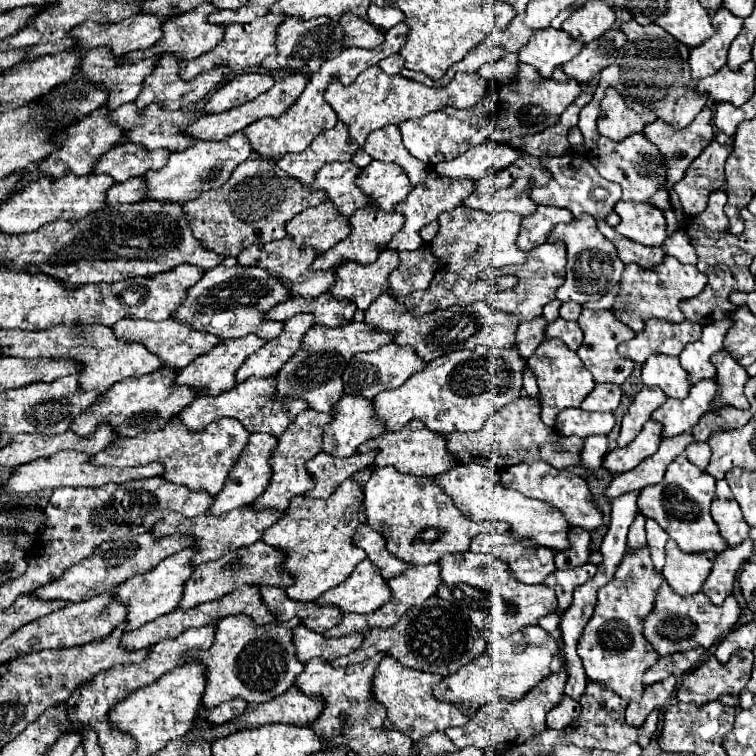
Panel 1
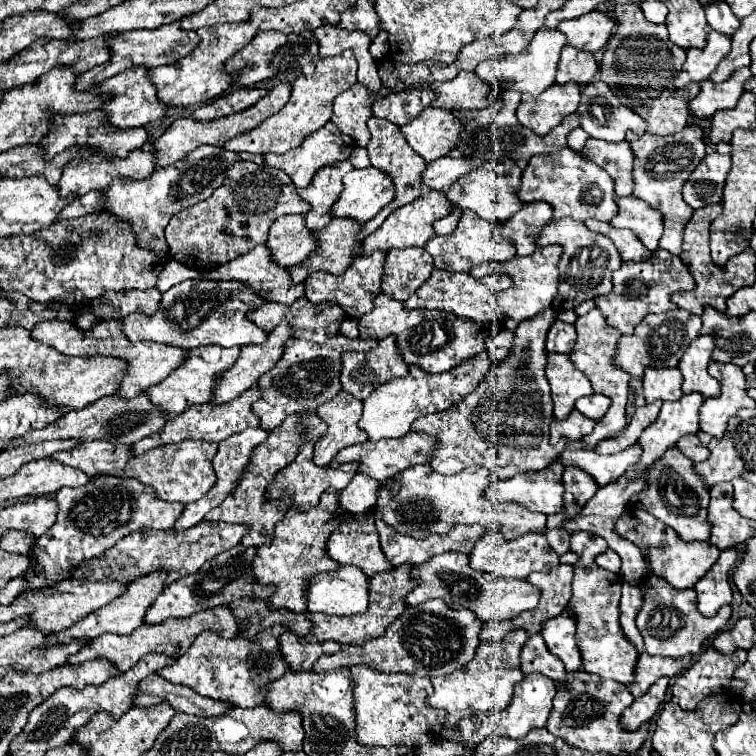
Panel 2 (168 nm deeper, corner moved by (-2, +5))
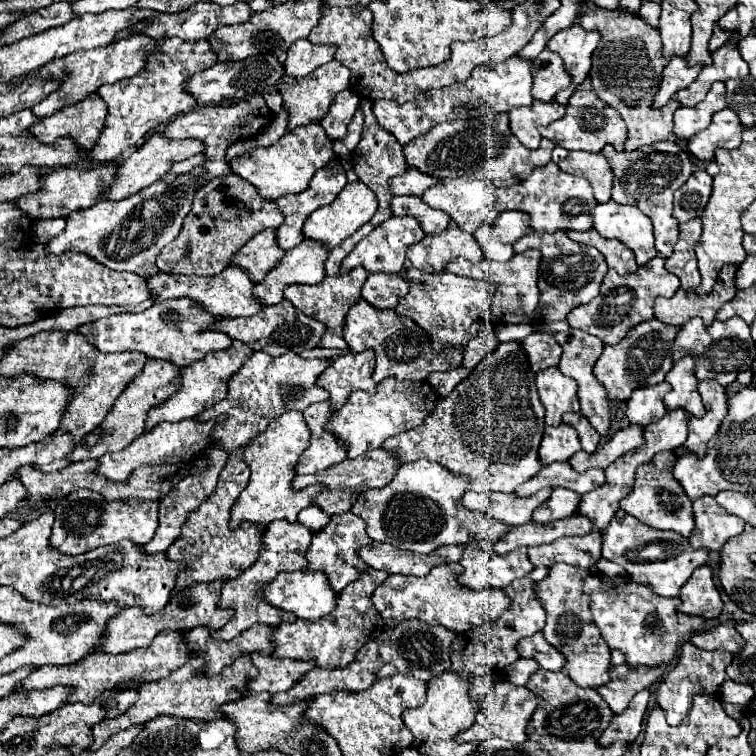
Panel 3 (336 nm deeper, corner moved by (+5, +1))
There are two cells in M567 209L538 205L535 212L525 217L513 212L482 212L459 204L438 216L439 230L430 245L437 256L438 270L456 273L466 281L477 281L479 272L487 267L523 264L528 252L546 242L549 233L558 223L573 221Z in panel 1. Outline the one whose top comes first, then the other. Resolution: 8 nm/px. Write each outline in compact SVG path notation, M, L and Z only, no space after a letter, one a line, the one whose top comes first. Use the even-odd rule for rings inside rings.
M459 204L438 216L439 230L430 245L437 256L438 270L456 273L466 281L477 281L479 272L487 267L500 268L504 265L523 264L528 251L517 247L517 236L524 217L513 212L482 212Z
M538 205L535 212L521 220L517 247L530 252L536 246L546 242L549 233L558 223L567 224L573 221L573 213L567 209Z

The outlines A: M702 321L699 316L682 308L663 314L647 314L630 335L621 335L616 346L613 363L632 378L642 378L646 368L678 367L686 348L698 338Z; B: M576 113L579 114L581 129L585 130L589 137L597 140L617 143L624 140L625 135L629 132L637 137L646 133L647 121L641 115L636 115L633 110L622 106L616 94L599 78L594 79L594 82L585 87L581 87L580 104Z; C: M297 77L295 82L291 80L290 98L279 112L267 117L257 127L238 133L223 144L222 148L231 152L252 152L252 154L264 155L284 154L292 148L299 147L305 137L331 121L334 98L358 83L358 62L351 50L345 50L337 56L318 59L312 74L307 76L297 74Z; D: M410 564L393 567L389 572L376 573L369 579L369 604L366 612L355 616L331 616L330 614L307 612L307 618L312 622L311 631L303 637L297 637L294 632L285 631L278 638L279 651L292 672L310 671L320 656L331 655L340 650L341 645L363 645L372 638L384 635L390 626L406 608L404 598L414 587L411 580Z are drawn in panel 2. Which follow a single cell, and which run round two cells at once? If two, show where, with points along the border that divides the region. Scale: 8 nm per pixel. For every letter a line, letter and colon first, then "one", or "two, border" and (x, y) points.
A: one
B: one
C: one
D: two, border (300, 637), (299, 640), (304, 644), (334, 640), (340, 645)

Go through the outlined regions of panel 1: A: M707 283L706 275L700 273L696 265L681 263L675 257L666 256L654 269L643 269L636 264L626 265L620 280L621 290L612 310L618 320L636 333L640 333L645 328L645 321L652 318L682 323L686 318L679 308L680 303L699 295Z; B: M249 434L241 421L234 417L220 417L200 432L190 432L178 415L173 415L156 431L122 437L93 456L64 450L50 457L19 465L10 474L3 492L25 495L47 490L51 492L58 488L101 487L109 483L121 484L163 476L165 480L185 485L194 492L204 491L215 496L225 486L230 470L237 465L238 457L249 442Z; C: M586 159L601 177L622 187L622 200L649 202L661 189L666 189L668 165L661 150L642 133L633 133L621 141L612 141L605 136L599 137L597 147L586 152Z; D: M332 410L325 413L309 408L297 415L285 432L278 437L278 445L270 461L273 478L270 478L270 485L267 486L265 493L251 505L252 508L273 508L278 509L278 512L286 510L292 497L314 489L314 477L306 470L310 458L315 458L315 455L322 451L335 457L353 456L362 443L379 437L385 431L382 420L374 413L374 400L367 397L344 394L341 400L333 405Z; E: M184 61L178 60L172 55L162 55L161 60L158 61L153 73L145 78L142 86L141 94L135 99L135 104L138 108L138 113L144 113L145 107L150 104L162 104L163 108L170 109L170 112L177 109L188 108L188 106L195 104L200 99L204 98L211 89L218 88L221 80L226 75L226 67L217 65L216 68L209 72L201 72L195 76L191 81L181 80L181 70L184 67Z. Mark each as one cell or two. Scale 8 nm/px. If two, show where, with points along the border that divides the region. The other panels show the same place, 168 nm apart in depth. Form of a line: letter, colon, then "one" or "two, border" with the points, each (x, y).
A: one
B: two, border (90, 456), (89, 460), (92, 463), (117, 467), (156, 460), (162, 466), (162, 475)
C: one
D: two, border (333, 410), (331, 420), (322, 429), (322, 450)
E: one

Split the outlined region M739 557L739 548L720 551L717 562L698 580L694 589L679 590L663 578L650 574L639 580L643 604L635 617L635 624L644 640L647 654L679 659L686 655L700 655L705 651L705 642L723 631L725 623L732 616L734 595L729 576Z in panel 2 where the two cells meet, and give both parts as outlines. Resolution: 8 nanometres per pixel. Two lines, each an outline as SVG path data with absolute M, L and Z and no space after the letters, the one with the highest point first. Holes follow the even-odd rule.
M739 548L720 551L720 556L705 576L695 584L697 608L702 616L714 616L720 608L732 604L733 591L729 582L732 569L739 561Z
M650 574L639 581L643 604L635 617L635 624L644 640L645 651L650 656L679 659L686 655L700 655L705 651L705 642L723 631L725 623L732 616L731 605L723 606L714 616L702 616L697 608L695 589L679 590L663 578Z

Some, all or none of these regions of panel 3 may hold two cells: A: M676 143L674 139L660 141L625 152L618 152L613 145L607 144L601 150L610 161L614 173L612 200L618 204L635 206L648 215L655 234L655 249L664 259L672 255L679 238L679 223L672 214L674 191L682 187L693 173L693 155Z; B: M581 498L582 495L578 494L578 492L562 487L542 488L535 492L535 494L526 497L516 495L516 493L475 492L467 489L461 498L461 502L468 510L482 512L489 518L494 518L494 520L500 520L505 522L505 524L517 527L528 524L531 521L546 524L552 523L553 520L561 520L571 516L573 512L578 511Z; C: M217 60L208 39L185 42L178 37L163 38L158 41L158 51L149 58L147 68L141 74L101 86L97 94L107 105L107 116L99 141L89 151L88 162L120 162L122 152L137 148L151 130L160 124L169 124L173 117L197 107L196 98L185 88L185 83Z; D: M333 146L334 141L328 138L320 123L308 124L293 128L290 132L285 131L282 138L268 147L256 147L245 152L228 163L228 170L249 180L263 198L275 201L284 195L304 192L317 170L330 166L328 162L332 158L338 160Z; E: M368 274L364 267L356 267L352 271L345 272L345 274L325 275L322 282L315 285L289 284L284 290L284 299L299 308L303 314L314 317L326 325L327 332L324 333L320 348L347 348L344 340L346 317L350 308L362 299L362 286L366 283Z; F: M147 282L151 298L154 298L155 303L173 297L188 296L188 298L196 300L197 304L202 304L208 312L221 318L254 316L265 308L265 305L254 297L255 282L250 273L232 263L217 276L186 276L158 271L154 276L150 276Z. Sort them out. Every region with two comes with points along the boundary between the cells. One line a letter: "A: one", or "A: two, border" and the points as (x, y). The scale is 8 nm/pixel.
A: one
B: two, border (553, 488), (547, 498), (531, 513), (532, 520)
C: one
D: one
E: one
F: one

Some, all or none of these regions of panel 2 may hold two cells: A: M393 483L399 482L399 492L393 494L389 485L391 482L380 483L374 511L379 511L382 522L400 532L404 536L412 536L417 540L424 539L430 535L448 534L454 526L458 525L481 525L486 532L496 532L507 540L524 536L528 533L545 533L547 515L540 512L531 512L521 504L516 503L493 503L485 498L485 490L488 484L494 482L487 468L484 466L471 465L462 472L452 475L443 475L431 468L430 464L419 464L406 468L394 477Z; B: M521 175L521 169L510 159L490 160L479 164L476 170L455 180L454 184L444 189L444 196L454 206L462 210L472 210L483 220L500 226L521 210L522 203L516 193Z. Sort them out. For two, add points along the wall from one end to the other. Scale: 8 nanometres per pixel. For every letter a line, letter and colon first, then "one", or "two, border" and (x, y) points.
A: one
B: one

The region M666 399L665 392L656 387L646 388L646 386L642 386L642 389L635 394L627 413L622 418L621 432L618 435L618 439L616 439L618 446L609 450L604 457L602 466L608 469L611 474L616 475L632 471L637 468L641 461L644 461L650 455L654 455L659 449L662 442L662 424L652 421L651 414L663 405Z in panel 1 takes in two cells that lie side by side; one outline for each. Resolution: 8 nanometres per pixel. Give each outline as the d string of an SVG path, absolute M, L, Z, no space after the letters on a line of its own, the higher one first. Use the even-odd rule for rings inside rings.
M642 386L642 389L635 394L627 413L622 418L621 432L616 439L616 444L619 447L628 446L641 432L645 423L651 420L651 414L663 405L666 399L665 392L662 392L661 388Z
M649 420L628 446L609 450L603 461L603 467L616 475L632 471L646 457L654 455L662 442L662 424Z

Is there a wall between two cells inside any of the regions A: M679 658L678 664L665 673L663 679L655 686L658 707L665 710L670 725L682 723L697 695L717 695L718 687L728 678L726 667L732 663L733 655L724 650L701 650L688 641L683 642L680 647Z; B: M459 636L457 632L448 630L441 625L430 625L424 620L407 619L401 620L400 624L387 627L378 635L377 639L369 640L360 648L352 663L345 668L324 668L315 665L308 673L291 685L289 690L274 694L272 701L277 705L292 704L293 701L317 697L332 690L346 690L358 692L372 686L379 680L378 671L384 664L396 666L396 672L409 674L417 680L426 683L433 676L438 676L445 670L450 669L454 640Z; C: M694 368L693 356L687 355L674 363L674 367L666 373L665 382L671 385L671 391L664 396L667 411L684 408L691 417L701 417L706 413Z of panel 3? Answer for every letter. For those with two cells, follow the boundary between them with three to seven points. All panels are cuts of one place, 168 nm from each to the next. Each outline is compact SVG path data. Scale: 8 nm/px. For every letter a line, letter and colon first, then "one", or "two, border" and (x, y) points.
A: one
B: one
C: one

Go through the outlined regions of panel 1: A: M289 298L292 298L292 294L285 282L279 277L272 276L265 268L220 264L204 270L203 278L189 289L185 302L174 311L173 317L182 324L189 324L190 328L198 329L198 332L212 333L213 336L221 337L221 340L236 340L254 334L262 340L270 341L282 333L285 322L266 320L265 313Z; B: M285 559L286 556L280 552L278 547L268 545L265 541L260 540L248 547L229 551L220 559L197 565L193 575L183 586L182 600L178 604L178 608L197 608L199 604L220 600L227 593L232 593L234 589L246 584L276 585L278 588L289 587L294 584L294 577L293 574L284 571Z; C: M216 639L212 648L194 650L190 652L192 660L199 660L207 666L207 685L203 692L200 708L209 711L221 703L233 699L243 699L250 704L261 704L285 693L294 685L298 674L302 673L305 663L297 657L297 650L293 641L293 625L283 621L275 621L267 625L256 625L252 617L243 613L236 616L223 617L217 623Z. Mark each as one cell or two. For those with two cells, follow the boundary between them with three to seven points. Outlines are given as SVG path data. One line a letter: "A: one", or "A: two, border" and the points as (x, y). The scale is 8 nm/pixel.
A: one
B: one
C: one

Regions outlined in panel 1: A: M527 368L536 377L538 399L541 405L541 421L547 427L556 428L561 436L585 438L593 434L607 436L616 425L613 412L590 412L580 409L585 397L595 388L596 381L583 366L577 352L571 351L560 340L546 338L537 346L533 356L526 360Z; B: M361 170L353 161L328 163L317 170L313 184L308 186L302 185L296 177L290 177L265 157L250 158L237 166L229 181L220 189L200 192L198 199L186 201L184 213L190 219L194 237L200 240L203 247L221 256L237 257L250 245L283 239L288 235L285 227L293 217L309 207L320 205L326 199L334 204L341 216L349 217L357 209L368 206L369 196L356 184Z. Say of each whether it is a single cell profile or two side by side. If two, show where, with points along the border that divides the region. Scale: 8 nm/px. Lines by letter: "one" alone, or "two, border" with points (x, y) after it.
A: two, border (579, 408), (563, 408), (556, 416), (555, 426)
B: two, border (309, 188), (321, 189), (327, 198)

